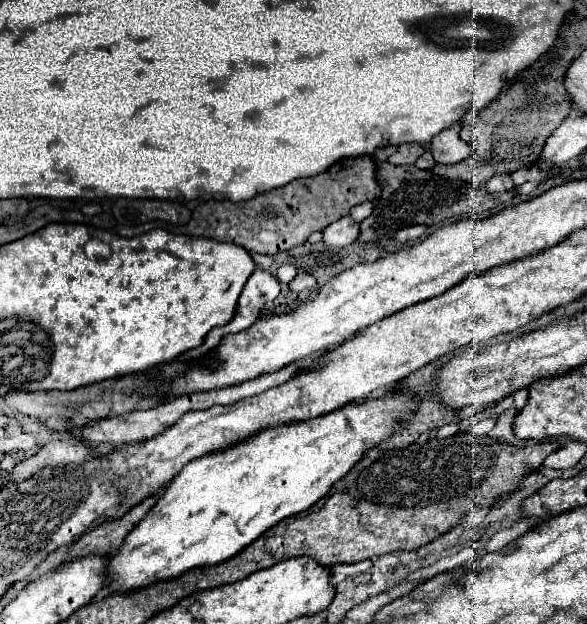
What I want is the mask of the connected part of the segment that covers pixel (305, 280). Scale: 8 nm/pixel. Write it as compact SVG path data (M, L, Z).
M297 274L291 282L289 282L289 288L297 294L303 294L307 290L313 290L315 288L315 278L311 274Z

